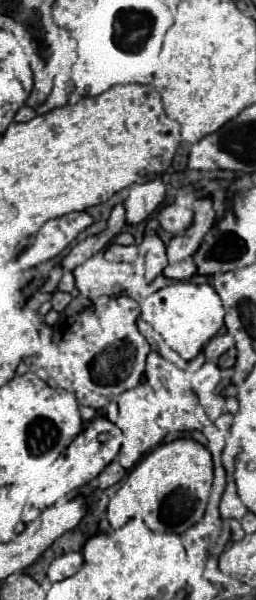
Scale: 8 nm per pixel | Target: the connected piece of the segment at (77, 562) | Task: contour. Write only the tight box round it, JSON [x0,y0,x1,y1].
[47,551,83,581]

